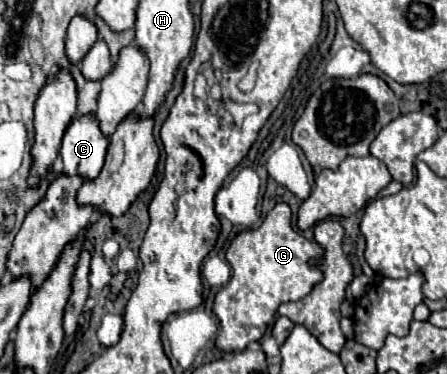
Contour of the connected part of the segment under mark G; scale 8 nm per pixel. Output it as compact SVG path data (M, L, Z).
M277 204L259 228L237 232L225 252L231 264L231 280L221 286L213 302L213 314L221 324L215 346L223 352L239 352L257 342L273 322L279 304L301 300L321 280L321 272L307 264L319 252L321 248L313 240L305 240L291 226L291 208L287 204Z

